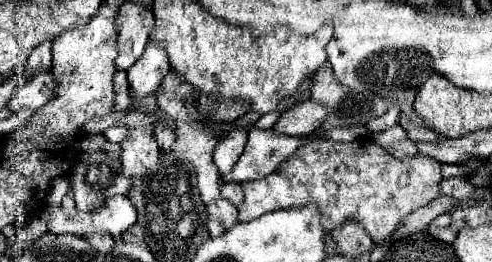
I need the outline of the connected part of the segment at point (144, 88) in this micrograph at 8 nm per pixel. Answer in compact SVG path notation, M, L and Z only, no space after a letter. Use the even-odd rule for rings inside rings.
M149 42L143 56L127 70L129 88L135 98L145 98L155 94L163 76L169 72L169 58L163 54L163 46L157 42Z

